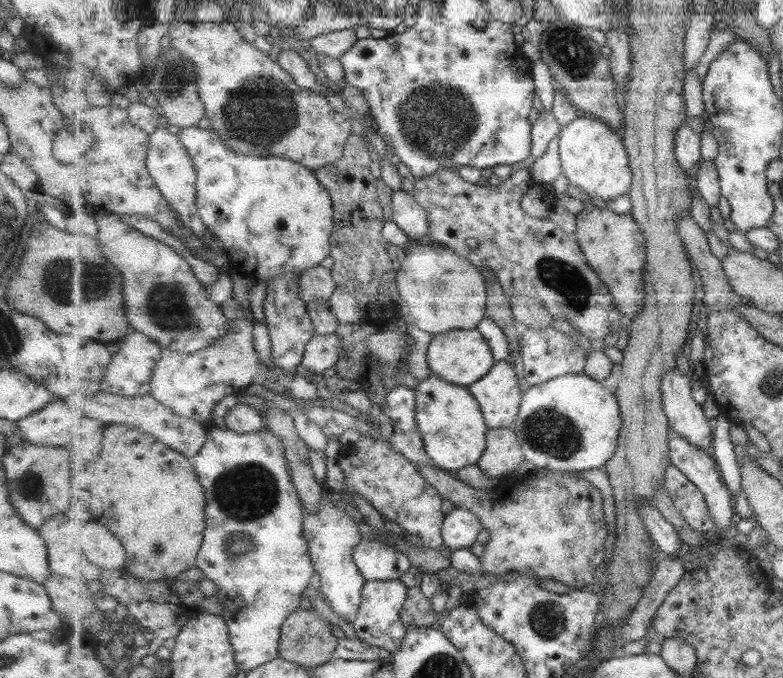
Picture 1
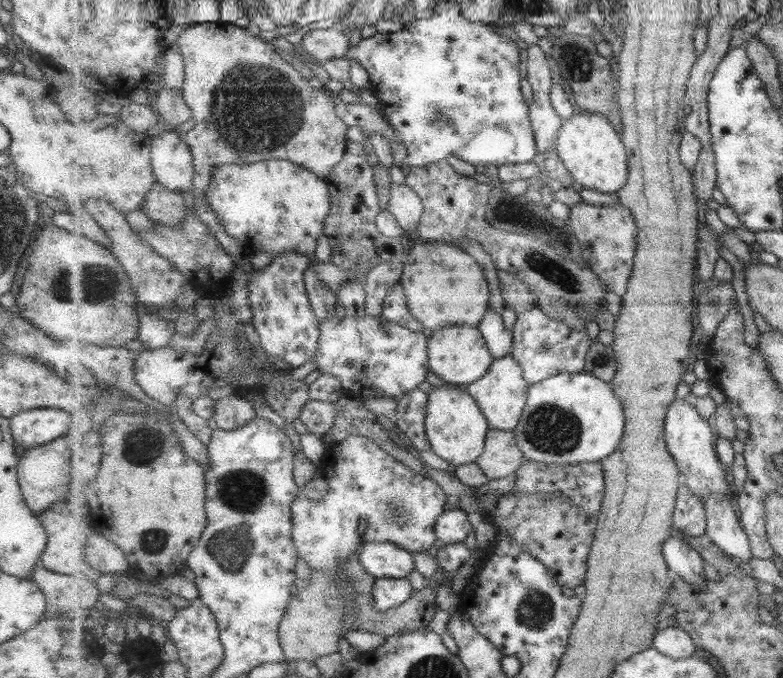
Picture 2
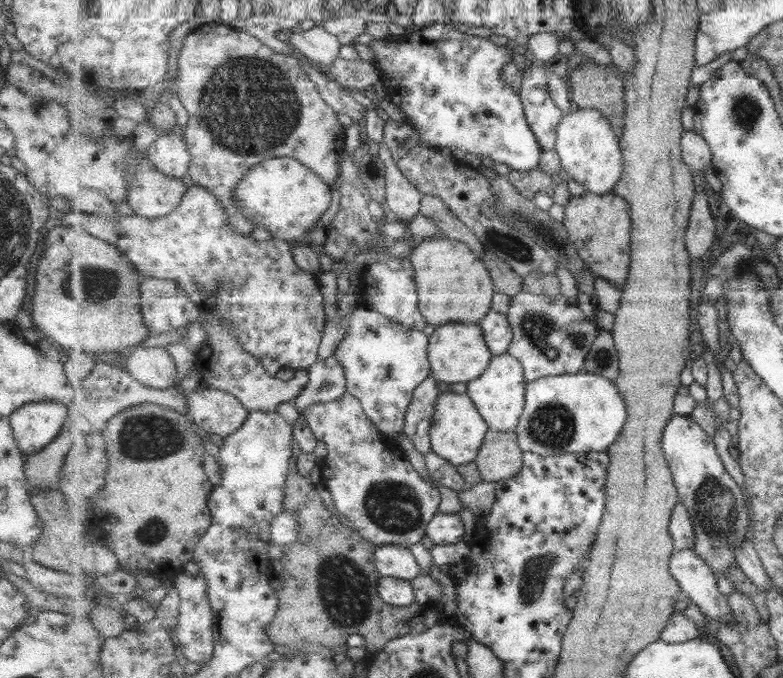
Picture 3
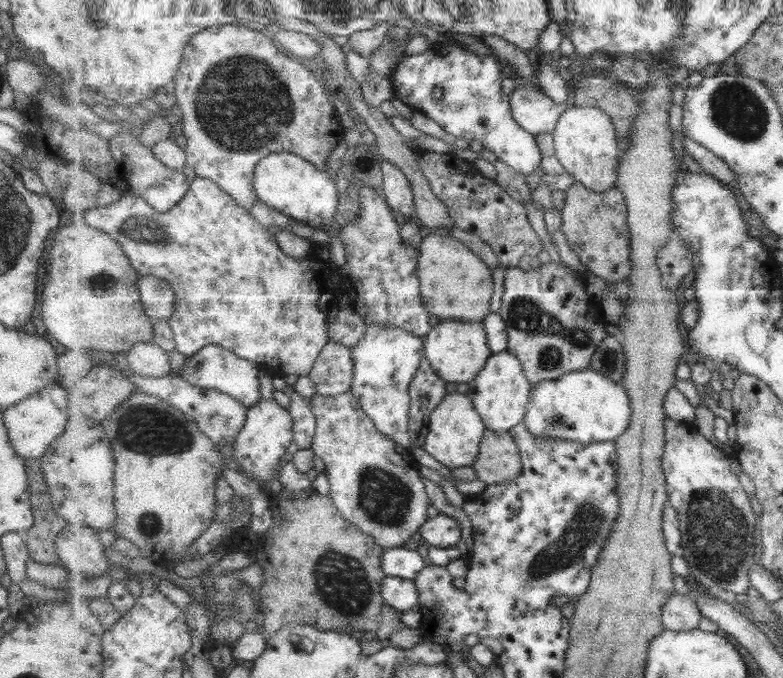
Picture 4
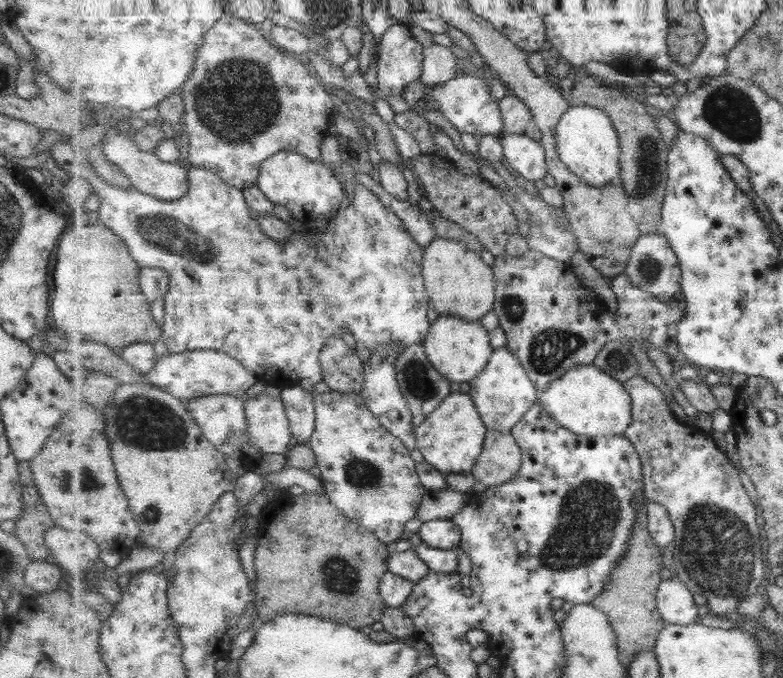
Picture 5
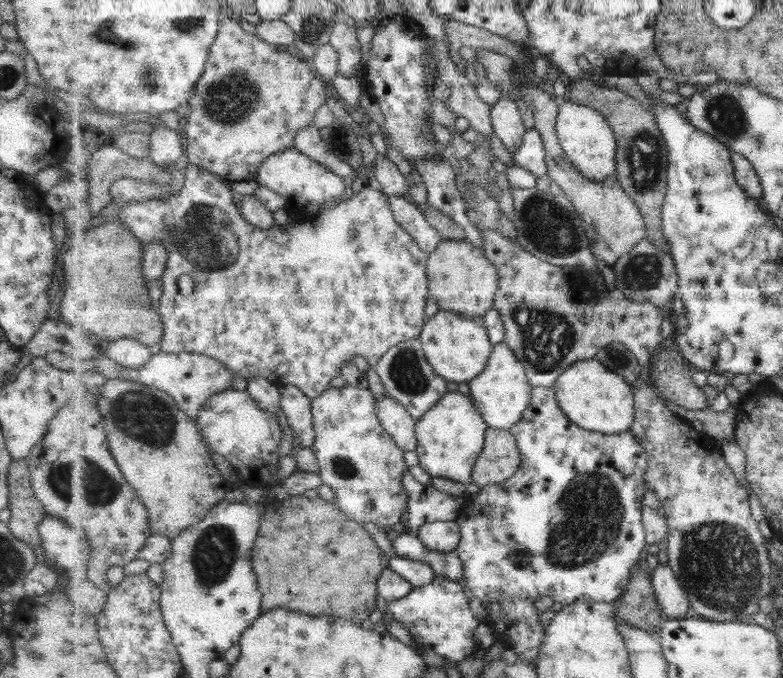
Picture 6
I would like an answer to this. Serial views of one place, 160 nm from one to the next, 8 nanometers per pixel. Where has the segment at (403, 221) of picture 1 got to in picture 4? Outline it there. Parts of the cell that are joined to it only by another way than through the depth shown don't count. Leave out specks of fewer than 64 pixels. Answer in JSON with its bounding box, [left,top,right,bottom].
[382,159,416,219]

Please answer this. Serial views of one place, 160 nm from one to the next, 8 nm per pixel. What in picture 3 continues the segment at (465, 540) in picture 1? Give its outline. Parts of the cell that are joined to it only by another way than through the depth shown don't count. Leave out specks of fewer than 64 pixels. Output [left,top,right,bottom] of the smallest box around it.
[426,513,465,545]

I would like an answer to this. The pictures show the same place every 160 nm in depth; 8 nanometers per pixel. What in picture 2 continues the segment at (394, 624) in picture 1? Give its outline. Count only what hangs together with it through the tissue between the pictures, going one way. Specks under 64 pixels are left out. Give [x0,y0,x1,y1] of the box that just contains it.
[374,578,414,612]

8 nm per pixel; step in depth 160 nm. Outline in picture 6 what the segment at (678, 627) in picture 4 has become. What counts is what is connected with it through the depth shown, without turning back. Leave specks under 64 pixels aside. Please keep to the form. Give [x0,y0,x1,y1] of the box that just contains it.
[652,562,692,619]

